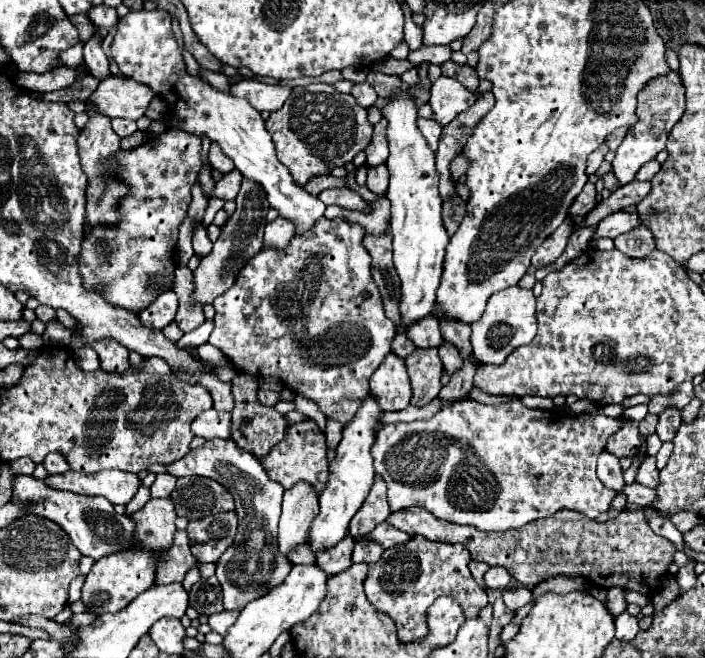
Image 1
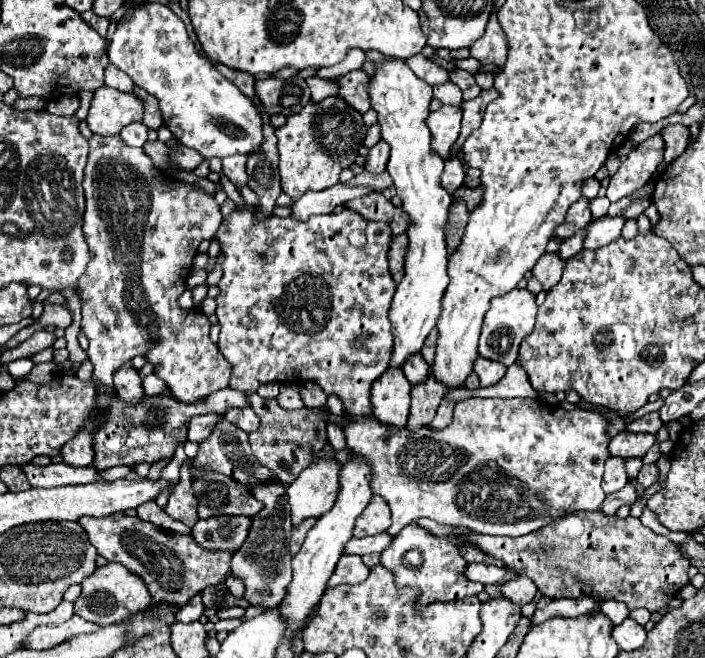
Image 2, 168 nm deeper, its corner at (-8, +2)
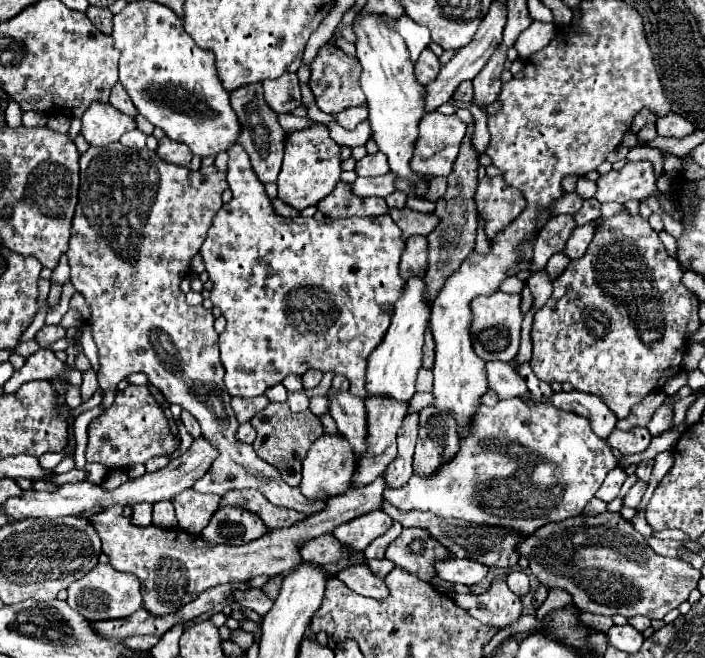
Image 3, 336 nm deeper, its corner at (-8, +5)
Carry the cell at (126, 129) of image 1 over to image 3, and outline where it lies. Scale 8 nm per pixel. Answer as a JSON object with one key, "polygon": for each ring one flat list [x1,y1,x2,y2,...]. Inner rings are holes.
{"polygon":[[132,129,120,137,120,143,126,147,132,147,132,149,142,149,146,145,146,135,140,129]]}

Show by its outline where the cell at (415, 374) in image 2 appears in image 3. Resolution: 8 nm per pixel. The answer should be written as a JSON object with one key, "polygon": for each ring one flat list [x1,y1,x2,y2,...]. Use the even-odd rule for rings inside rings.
{"polygon":[[420,369,418,379,416,379,416,391,432,391,432,371,430,369]]}

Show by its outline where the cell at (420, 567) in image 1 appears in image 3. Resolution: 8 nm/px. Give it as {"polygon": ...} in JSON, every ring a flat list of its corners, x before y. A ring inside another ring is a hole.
{"polygon":[[404,529,386,549,386,559,390,559,396,567,416,575,418,579,436,587,436,591,454,595,454,589,446,589,436,585,438,579,434,563,452,559,450,551,442,547,426,529]]}

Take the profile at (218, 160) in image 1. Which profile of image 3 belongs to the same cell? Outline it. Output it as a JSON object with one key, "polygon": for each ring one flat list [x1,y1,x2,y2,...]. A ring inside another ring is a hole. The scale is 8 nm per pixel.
{"polygon":[[234,143,228,151,228,187,232,189,234,197,230,203,222,205,222,209,216,213,214,223,208,231,206,241,200,247,200,253,206,263,206,271,210,275,210,281,214,283,210,291,210,299,214,307,218,307,226,319,226,329,220,335,220,359,226,369,224,383,230,395,242,395,242,397,258,397,264,395,264,391,276,383,280,383,286,375,304,375,306,369,318,369,322,373,332,373,332,375,344,375,350,381,350,393,354,397,366,399,366,361,370,353,382,343,386,329,390,325,390,311,402,291,404,279,398,275,398,259,402,255,404,239,400,237,398,225,390,219,390,215,378,215,378,217,346,217,346,219,314,219,314,217,282,217,272,209,272,203,264,191,264,185,258,181,254,175,246,151]]}

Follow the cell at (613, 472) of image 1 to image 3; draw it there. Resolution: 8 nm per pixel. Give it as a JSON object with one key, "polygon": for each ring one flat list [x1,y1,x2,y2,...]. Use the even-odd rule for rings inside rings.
{"polygon":[[618,465,618,467,614,467,614,469,606,475,606,479,604,479,602,487,598,489,598,495,596,495,596,497,600,497,602,501,608,501,608,503,610,503,610,501,618,495,618,491,620,491,620,487,622,487,624,479,626,479,624,469,622,469,620,465]]}

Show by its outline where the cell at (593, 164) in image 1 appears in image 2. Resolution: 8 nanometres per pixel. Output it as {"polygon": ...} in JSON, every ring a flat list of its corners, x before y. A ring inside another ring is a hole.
{"polygon":[[595,177,588,178,584,181,582,196,588,198,589,200,592,200,597,197,600,188,600,181,598,181]]}

